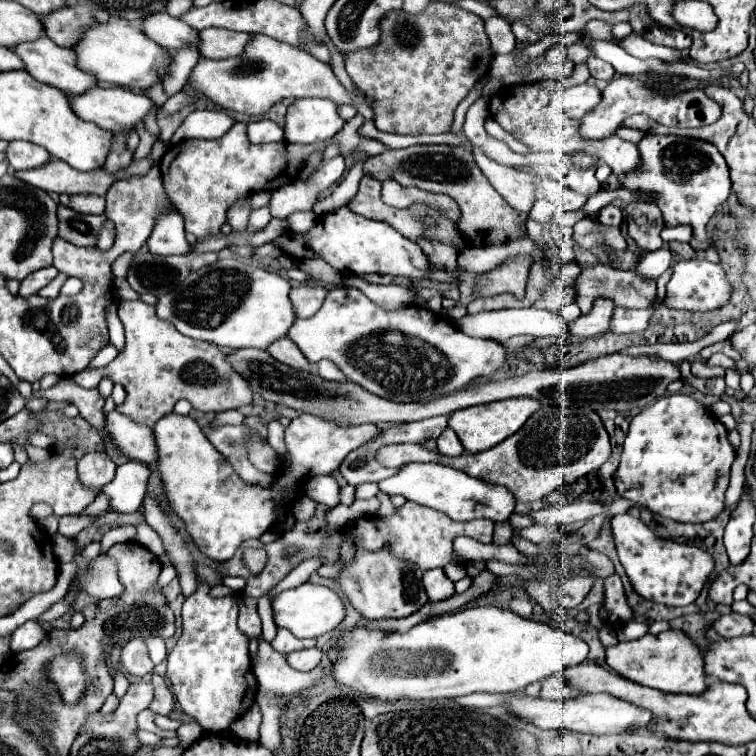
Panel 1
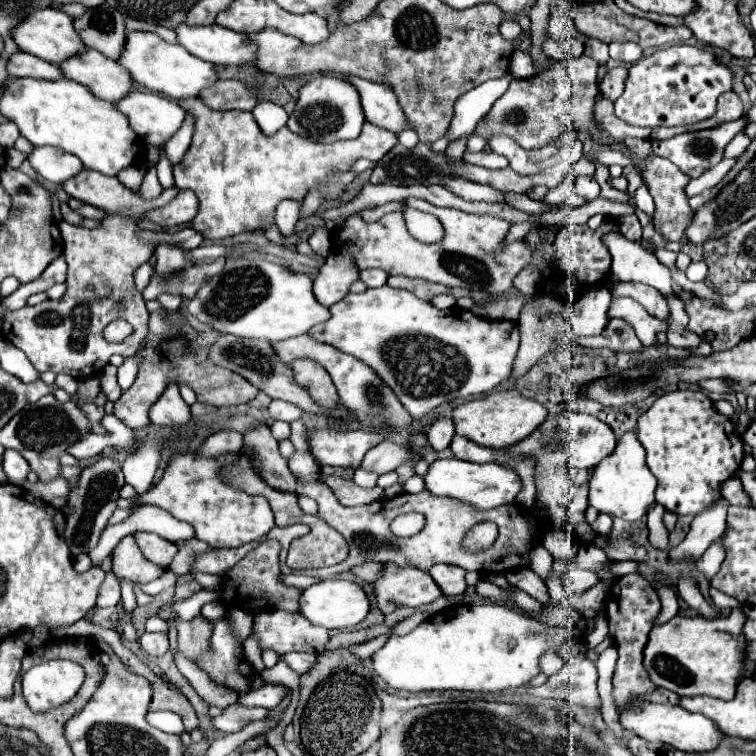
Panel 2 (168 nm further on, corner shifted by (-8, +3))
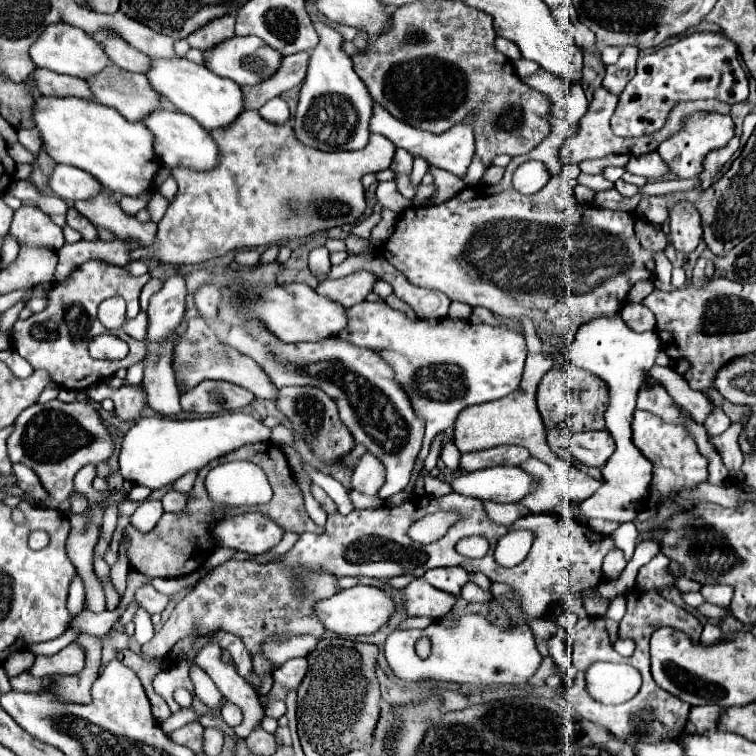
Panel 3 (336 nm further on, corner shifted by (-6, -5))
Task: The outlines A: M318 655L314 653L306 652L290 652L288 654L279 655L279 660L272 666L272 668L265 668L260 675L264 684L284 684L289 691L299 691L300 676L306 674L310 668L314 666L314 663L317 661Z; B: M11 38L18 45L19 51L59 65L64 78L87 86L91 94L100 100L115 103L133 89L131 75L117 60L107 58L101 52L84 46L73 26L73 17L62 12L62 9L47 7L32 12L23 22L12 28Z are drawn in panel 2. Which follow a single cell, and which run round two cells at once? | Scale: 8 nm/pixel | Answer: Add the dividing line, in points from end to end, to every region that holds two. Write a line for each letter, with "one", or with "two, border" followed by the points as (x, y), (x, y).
A: two, border (283, 655), (282, 658), (300, 675)
B: two, border (86, 49), (74, 56), (68, 57), (59, 65)

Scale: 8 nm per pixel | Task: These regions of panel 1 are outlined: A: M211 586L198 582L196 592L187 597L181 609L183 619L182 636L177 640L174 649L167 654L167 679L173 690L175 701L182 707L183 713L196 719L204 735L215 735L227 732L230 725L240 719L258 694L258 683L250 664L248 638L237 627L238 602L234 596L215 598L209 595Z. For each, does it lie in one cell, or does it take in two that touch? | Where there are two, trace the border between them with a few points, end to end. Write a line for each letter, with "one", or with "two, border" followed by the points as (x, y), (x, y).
A: one

